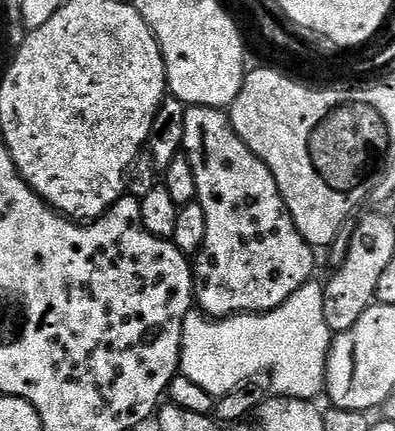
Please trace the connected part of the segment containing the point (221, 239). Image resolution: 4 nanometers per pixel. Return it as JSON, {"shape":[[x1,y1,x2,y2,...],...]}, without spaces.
{"shape":[[191,106,186,109,185,118,183,154,195,172,197,201,207,216,207,236,192,263,196,305,200,313,215,319,234,314,263,314,266,310,279,308,314,277,314,247,303,240,299,228,295,228,279,192,279,184,275,184,275,176,271,176,267,164,263,164,263,160,259,160,259,156,255,156,233,131,228,113,216,106]]}

